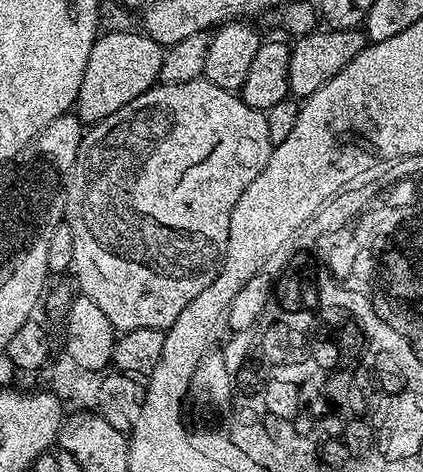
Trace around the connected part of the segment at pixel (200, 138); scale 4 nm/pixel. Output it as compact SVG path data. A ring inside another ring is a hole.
M203 77L185 83L157 82L146 93L134 97L130 105L122 105L118 113L110 113L101 123L91 124L84 132L84 140L74 161L72 175L68 179L68 189L64 197L64 214L74 233L74 257L70 268L76 274L79 294L90 297L106 317L110 317L117 332L130 329L168 329L179 320L182 309L190 305L218 277L220 266L226 253L226 241L230 237L230 213L238 205L238 197L246 193L250 181L266 169L266 161L272 155L273 143L266 130L266 114L246 105L246 101L234 91L227 91Z

